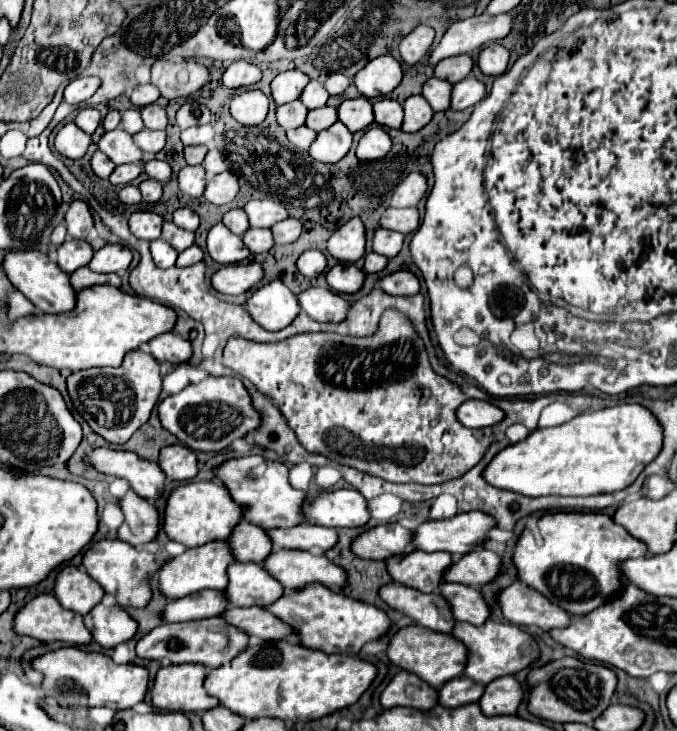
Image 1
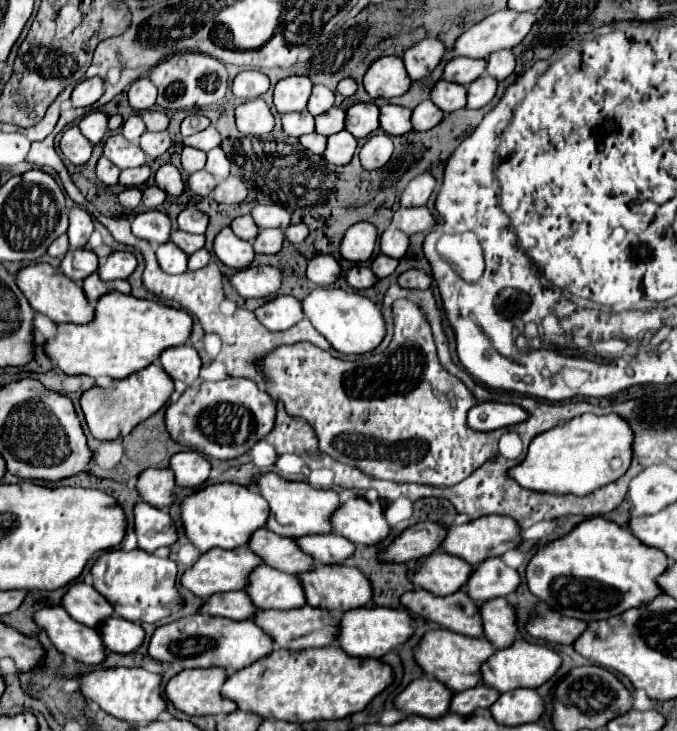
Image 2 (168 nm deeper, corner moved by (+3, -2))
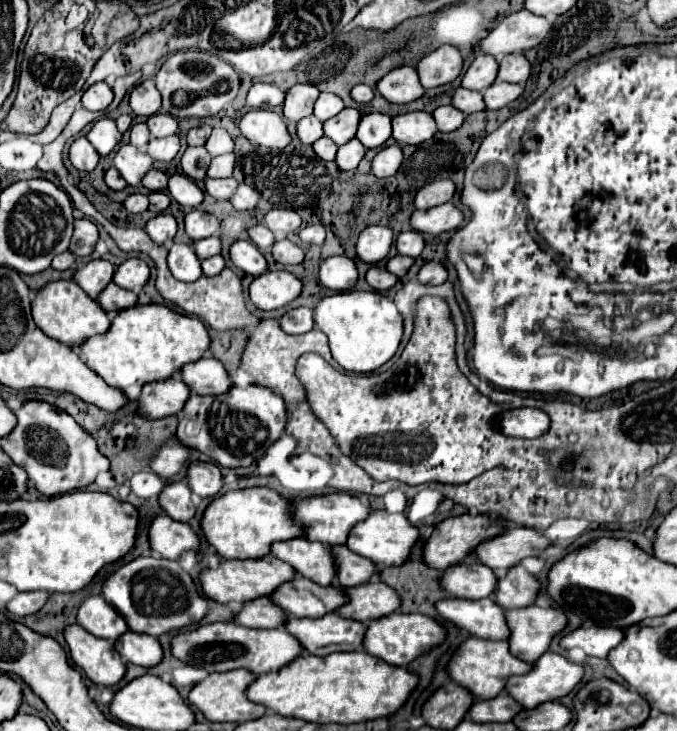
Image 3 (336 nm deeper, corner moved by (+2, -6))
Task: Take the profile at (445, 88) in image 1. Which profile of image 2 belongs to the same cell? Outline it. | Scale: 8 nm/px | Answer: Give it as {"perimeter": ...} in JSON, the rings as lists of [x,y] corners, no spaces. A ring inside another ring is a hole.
{"perimeter":[[[437,81],[435,87],[429,93],[429,99],[443,111],[443,113],[453,113],[457,109],[465,107],[465,85],[449,83],[449,81]]]}

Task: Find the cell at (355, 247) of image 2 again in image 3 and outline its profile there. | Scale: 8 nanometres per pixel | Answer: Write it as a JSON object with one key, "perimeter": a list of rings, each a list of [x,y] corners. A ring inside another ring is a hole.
{"perimeter":[[[380,225],[366,227],[356,243],[358,257],[366,263],[378,263],[386,259],[386,255],[390,253],[392,241],[394,241],[394,233],[390,227],[380,227]]]}

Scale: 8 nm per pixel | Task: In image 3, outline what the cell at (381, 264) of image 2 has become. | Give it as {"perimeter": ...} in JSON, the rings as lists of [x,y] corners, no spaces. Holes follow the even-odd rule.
{"perimeter":[[[396,255],[392,257],[388,263],[386,263],[386,269],[390,269],[390,273],[398,275],[398,277],[404,277],[408,273],[408,269],[412,267],[414,259],[412,257],[406,257],[406,255]]]}

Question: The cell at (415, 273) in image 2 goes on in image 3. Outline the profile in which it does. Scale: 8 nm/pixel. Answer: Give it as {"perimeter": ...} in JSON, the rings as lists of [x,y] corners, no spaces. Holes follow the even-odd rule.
{"perimeter":[[[428,261],[418,273],[418,281],[422,285],[440,285],[446,279],[448,279],[448,267],[440,261]]]}

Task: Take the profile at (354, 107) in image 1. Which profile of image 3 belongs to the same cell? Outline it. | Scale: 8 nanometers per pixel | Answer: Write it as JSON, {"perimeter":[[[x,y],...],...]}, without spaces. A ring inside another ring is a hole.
{"perimeter":[[[370,113],[362,117],[356,139],[366,149],[378,149],[390,139],[390,135],[392,135],[392,117],[382,113]]]}

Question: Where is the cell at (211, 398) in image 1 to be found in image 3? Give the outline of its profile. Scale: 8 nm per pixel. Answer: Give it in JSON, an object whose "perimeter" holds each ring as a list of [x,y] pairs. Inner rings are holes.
{"perimeter":[[[250,385],[246,389],[232,387],[220,397],[202,397],[192,393],[182,413],[178,413],[176,437],[202,451],[222,467],[248,467],[258,461],[266,449],[280,439],[286,429],[286,405],[274,391]]]}

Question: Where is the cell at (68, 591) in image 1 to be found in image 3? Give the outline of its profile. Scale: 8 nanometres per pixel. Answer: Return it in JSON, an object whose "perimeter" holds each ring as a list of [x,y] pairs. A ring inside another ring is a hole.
{"perimeter":[[[102,595],[88,597],[78,609],[78,625],[82,625],[88,633],[100,639],[116,641],[122,633],[128,631],[124,617],[108,605]]]}

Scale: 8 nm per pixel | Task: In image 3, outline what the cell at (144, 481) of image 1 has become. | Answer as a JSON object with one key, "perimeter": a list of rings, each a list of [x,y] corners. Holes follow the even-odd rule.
{"perimeter":[[[182,481],[164,487],[160,495],[160,505],[174,521],[190,521],[196,515],[196,507],[192,503],[192,491]]]}

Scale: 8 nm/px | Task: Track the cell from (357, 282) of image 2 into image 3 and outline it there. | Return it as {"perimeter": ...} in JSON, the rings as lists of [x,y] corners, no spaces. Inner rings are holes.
{"perimeter":[[[372,265],[372,267],[368,269],[368,273],[366,273],[366,281],[370,283],[372,289],[376,289],[376,291],[386,291],[386,289],[392,289],[392,287],[396,285],[398,277],[390,275],[390,271],[384,269],[384,267],[380,267],[380,265]]]}

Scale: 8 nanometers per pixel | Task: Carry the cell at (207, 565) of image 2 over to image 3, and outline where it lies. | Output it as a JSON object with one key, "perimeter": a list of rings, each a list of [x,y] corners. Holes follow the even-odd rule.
{"perimeter":[[[274,555],[270,557],[264,557],[264,559],[246,559],[246,561],[222,561],[218,569],[204,569],[200,573],[200,583],[202,583],[202,593],[208,597],[208,599],[214,599],[218,603],[234,603],[234,605],[240,605],[240,603],[246,603],[246,601],[252,601],[252,599],[258,599],[258,597],[268,597],[274,593],[274,589],[278,589],[282,583],[288,583],[296,577],[296,571],[276,559]]]}

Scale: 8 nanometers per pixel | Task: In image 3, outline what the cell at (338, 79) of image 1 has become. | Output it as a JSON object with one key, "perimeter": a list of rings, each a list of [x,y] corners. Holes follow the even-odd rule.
{"perimeter":[[[356,85],[356,87],[352,89],[352,97],[354,97],[354,101],[358,101],[358,103],[370,103],[370,101],[374,99],[374,89],[368,87],[368,85]]]}

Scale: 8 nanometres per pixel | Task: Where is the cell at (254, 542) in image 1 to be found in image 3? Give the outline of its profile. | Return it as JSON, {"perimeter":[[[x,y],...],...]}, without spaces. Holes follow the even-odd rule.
{"perimeter":[[[290,539],[274,543],[272,555],[290,563],[298,575],[318,585],[332,585],[336,577],[334,557],[330,557],[330,547],[324,543],[308,539]]]}

